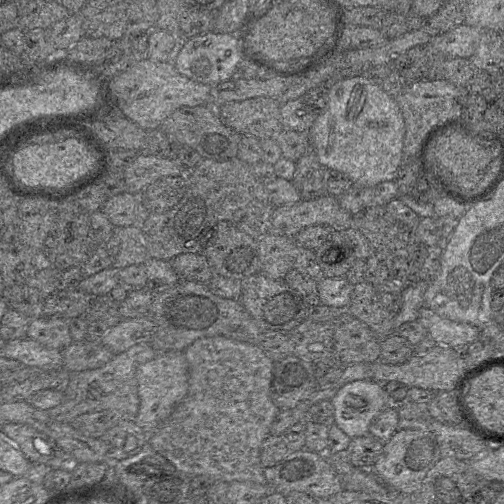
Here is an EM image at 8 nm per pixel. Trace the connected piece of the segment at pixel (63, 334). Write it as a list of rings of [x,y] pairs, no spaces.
[[[42,316],[31,318],[27,337],[48,348],[63,350],[73,342],[69,320]]]

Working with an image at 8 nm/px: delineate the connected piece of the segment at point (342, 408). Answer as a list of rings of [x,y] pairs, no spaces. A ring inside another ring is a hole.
[[[372,378],[344,384],[331,399],[334,424],[351,439],[369,434],[372,421],[390,405],[383,384]]]

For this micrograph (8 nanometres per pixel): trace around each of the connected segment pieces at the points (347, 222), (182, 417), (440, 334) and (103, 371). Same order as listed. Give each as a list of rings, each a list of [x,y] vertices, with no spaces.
[[[324,194],[315,199],[276,207],[270,232],[295,238],[302,229],[312,225],[345,231],[353,226],[352,214],[340,206],[338,197]]]
[[[224,336],[197,339],[184,350],[188,361],[189,390],[169,418],[149,435],[148,443],[169,460],[181,474],[208,476],[213,481],[249,481],[269,484],[269,472],[260,460],[261,445],[280,410],[271,399],[275,362],[258,344]]]
[[[427,306],[420,308],[418,321],[437,344],[461,348],[481,339],[481,331],[478,327],[441,317]]]
[[[139,343],[129,349],[114,354],[103,366],[95,369],[71,373],[63,387],[63,400],[54,408],[47,410],[55,421],[70,423],[83,413],[94,411],[119,410],[127,417],[135,417],[139,410],[138,382],[136,371],[139,365],[150,361],[157,352],[149,343]]]

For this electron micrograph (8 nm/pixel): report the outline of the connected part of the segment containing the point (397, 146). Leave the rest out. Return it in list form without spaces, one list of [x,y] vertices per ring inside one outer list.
[[[348,76],[329,84],[328,103],[307,132],[325,169],[346,175],[354,186],[374,187],[395,180],[403,161],[405,123],[395,98],[365,76]]]

